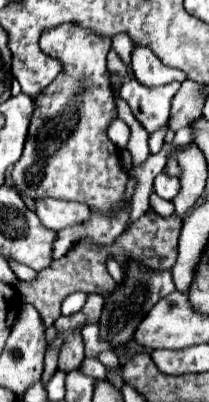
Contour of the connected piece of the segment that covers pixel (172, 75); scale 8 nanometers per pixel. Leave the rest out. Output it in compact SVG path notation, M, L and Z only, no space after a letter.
M134 46L132 66L134 66L136 80L140 84L144 84L146 88L156 88L156 86L162 86L162 84L168 84L174 80L184 82L188 78L182 70L160 64L160 60L148 48L142 48L142 46Z

